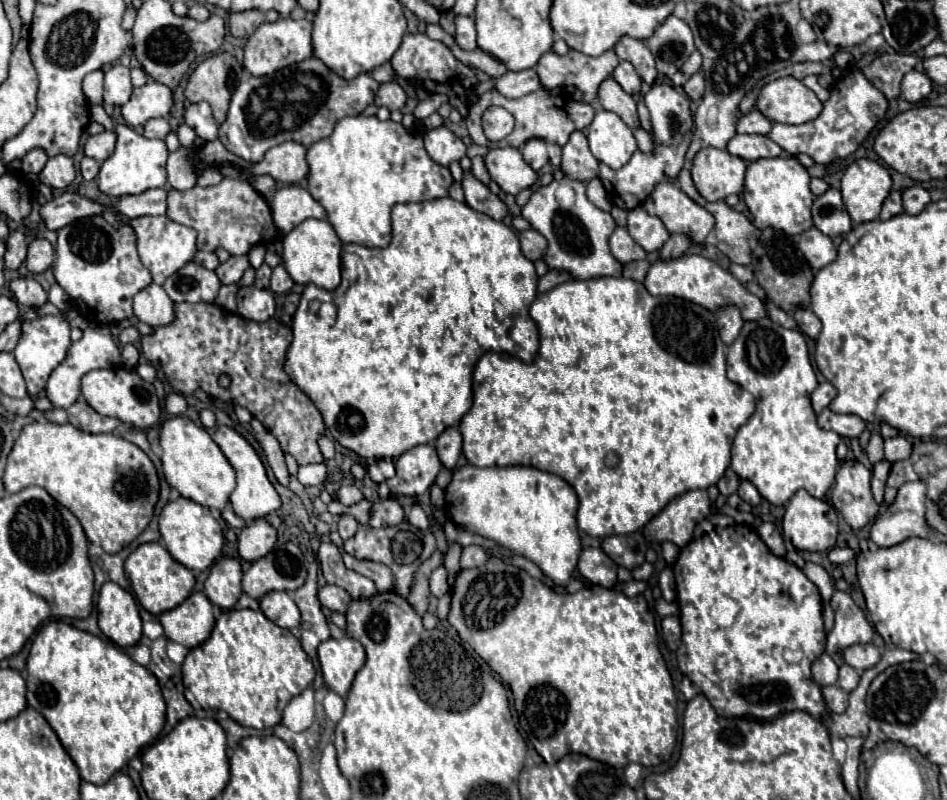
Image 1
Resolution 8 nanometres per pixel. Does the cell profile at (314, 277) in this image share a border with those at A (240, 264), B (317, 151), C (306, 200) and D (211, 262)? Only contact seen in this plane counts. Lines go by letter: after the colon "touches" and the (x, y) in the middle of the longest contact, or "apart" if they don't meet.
A: apart
B: touches (334, 231)
C: touches (300, 223)
D: apart

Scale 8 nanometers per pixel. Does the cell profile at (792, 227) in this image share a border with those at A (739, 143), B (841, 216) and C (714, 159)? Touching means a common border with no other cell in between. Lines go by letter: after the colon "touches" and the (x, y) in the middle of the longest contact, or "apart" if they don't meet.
A: touches (768, 157)
B: touches (811, 212)
C: touches (744, 181)

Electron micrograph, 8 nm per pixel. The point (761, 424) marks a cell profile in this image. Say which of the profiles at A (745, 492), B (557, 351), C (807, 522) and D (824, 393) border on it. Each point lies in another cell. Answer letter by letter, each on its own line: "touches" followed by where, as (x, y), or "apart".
A: touches (754, 485)
B: touches (746, 420)
C: touches (807, 492)
D: touches (811, 401)

